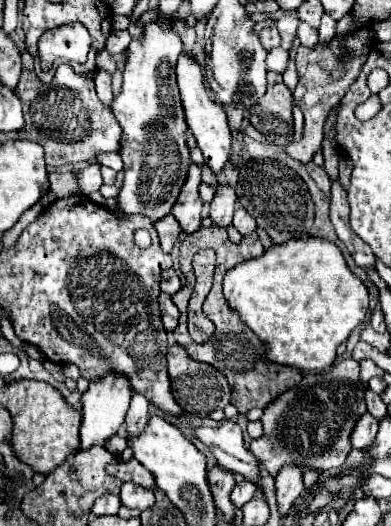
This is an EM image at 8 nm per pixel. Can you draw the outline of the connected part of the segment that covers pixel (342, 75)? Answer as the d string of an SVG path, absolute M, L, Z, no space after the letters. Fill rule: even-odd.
M362 31L362 33L356 33L352 37L348 37L344 41L344 45L348 49L352 49L352 57L348 63L340 63L340 55L342 55L342 49L340 49L340 41L334 39L328 47L316 47L316 49L306 49L306 47L300 47L298 49L298 55L296 55L296 69L298 69L298 85L294 89L294 101L295 104L300 107L304 115L304 137L302 141L298 143L290 143L286 145L286 153L302 163L310 163L312 161L312 155L322 147L322 139L324 139L324 123L326 121L326 115L330 113L330 109L340 101L340 97L346 95L346 89L356 81L364 61L368 59L370 51L372 51L372 45L374 45L374 33L372 31ZM326 53L334 53L336 55L336 69L322 69L322 61Z

